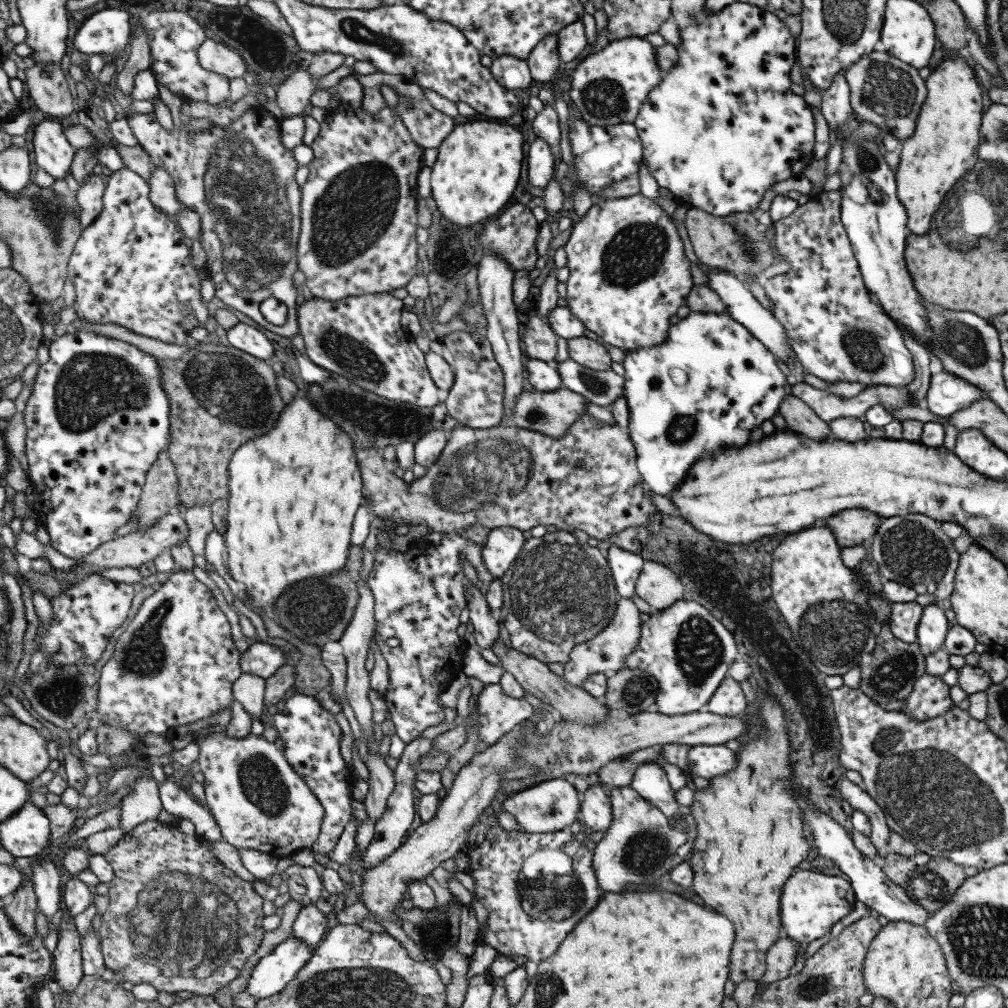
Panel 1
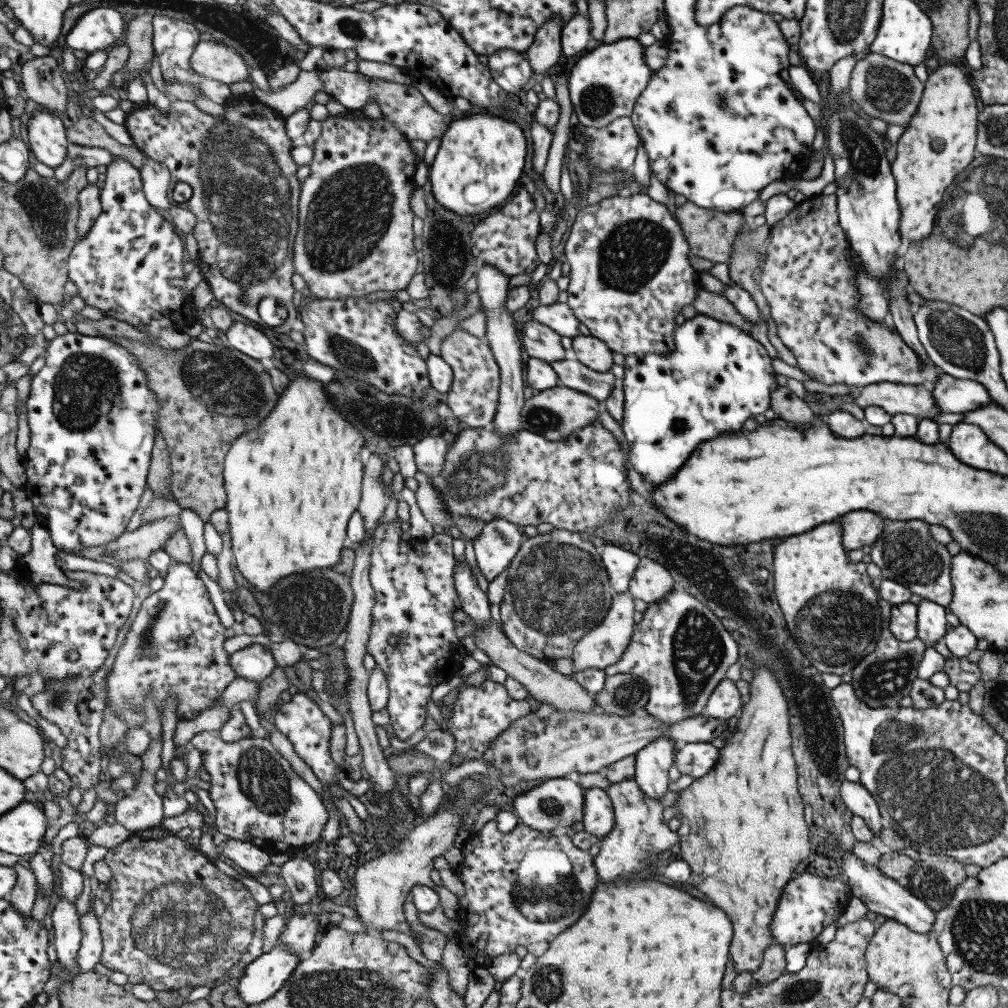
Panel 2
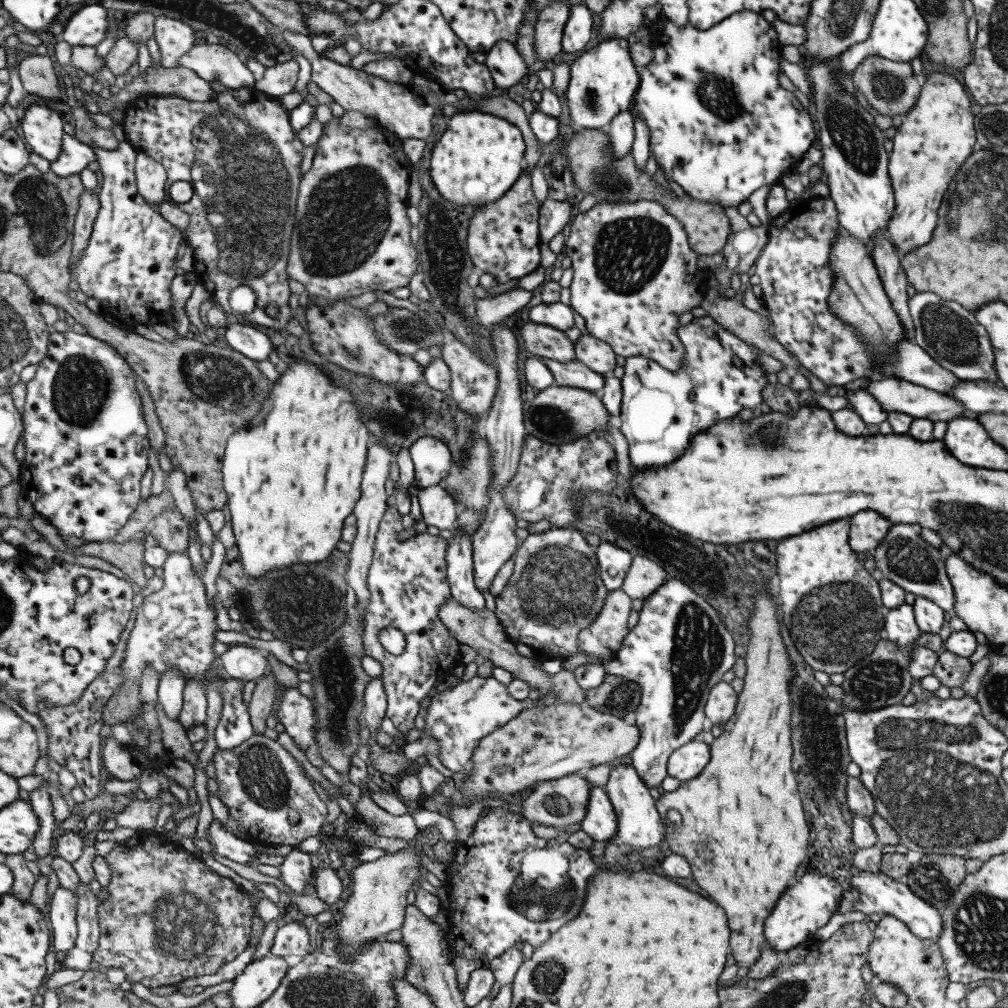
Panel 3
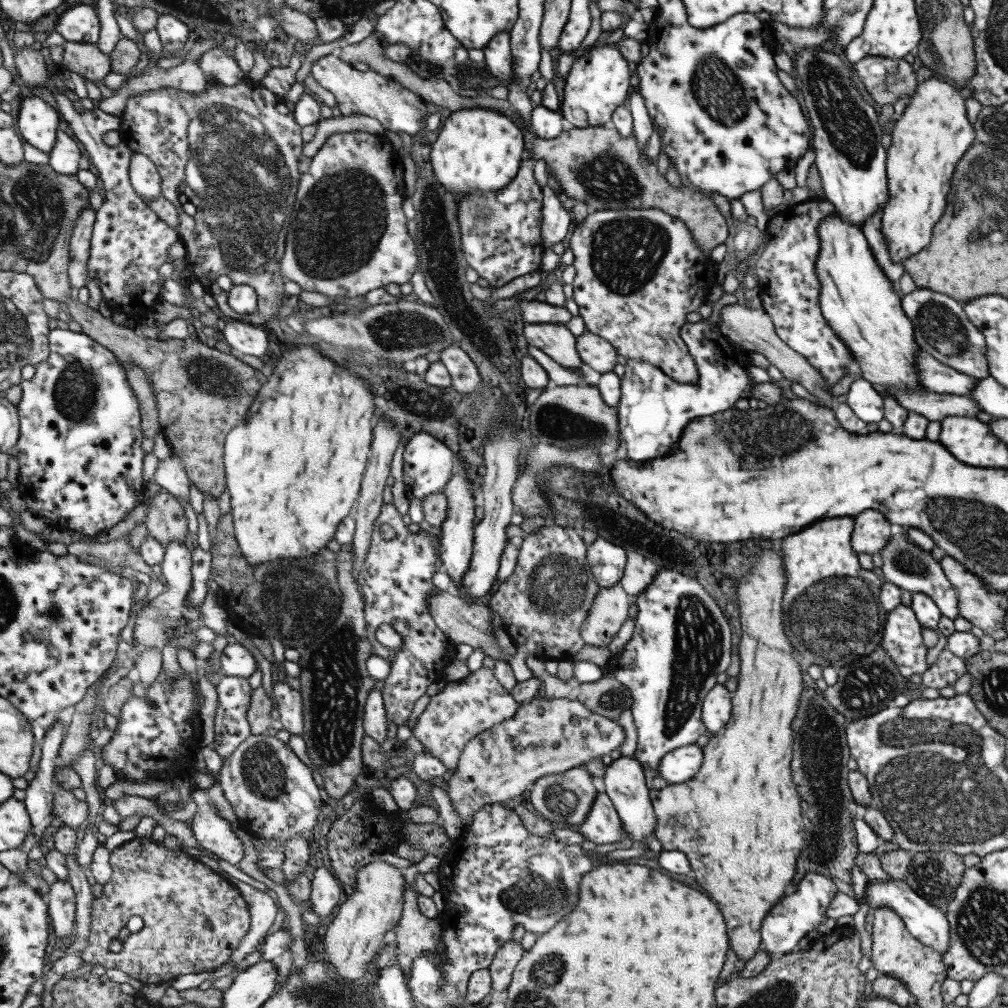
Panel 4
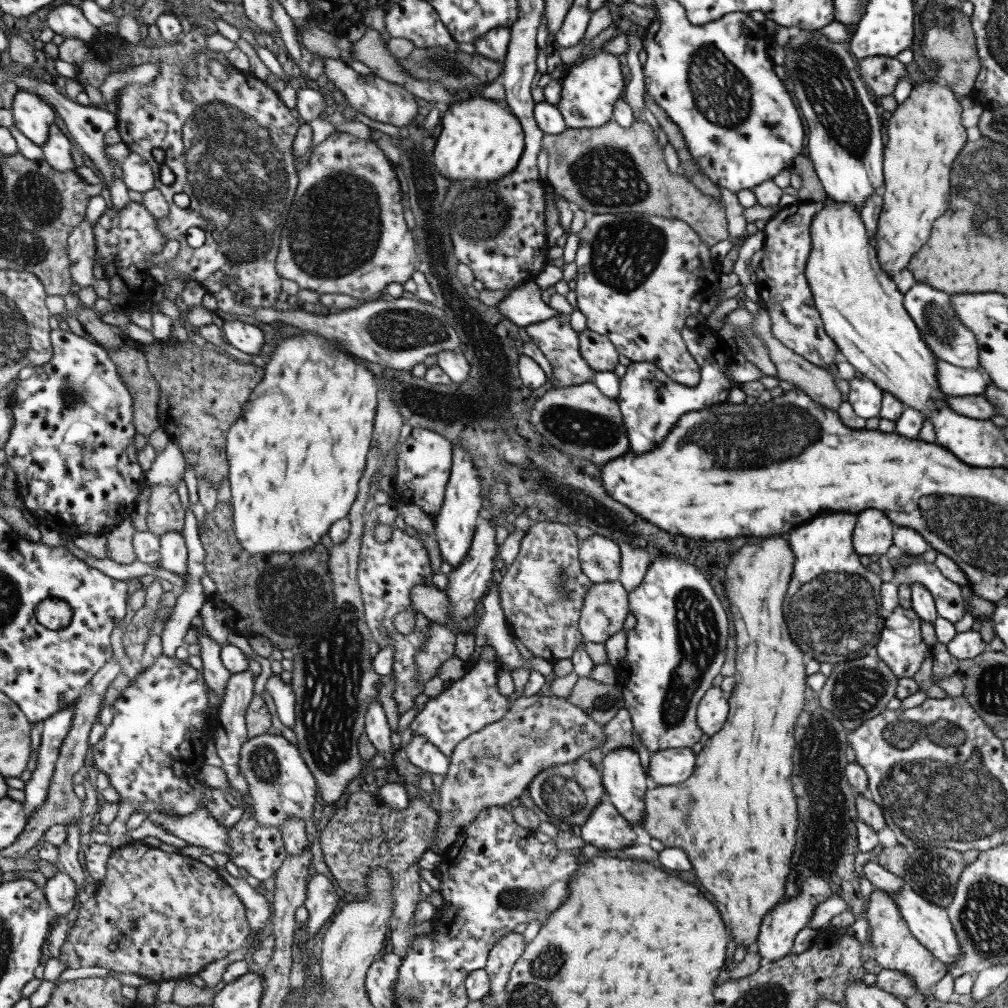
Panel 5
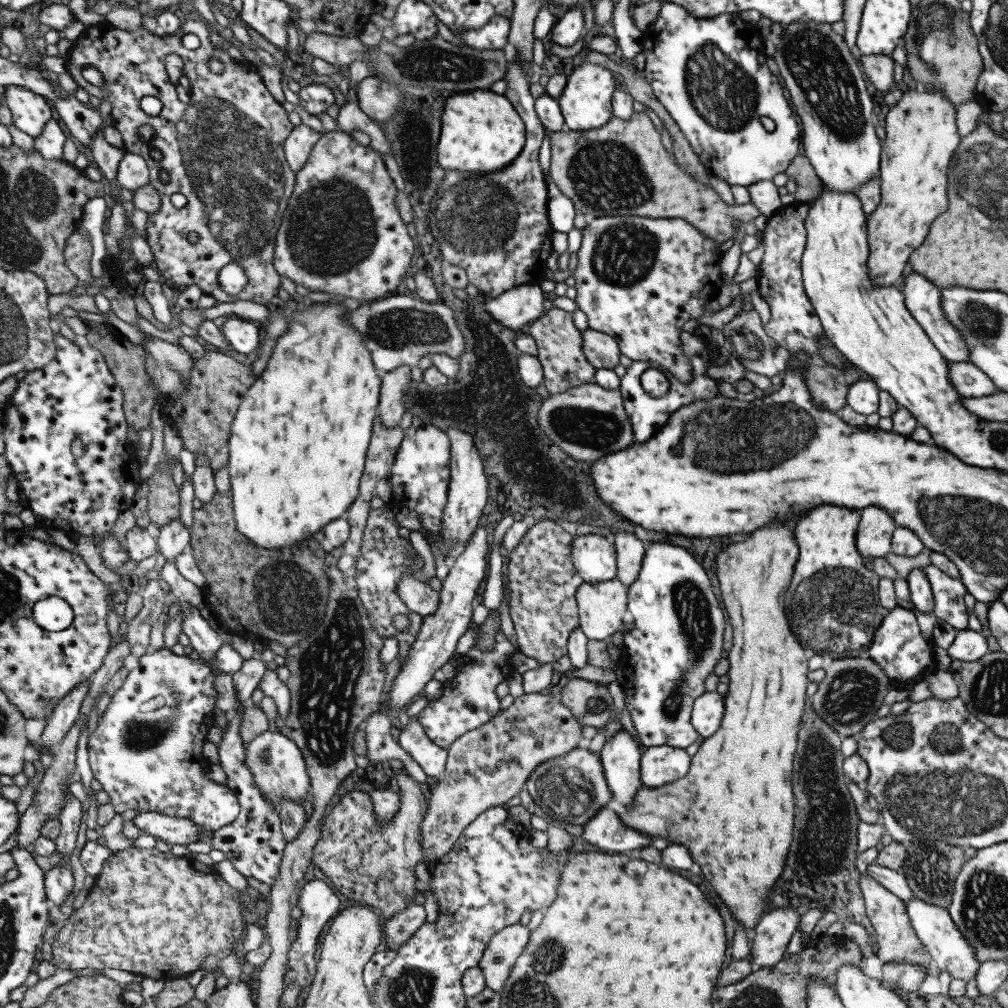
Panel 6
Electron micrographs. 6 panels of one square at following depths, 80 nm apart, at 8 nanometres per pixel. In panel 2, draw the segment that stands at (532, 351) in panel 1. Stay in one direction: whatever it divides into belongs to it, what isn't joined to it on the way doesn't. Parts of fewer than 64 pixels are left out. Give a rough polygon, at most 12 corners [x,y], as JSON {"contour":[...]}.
{"contour":[[533,318],[521,344],[531,358],[550,363],[568,357],[557,332]]}

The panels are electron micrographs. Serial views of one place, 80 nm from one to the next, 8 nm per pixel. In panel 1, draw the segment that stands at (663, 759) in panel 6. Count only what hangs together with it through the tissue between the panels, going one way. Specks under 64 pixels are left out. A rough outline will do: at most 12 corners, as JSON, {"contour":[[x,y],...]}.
{"contour":[[695,745],[686,754],[689,775],[731,772],[736,752],[725,745]]}

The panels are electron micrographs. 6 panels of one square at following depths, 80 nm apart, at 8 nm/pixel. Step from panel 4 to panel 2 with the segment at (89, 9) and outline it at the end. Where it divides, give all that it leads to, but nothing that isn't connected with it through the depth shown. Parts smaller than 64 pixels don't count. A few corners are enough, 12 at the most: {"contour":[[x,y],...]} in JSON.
{"contour":[[98,7],[81,16],[66,37],[75,50],[119,46],[123,16]]}

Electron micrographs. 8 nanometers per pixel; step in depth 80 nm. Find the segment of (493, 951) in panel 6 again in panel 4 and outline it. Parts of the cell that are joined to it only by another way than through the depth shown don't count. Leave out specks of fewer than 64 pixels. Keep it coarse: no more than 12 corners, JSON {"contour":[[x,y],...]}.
{"contour":[[512,938],[493,955],[492,990],[505,990],[524,950]]}

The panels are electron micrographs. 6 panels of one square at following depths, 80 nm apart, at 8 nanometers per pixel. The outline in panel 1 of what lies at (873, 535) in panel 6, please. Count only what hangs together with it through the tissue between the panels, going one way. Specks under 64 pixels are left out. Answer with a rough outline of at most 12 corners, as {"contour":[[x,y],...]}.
{"contour":[[847,509],[827,520],[840,548],[873,537],[881,518]]}

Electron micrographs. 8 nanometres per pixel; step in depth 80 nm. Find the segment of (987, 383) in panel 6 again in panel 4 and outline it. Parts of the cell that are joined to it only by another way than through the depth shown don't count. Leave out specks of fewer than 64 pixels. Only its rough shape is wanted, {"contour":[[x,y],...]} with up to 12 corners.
{"contour":[[921,350],[921,388],[967,395],[978,378],[961,374]]}

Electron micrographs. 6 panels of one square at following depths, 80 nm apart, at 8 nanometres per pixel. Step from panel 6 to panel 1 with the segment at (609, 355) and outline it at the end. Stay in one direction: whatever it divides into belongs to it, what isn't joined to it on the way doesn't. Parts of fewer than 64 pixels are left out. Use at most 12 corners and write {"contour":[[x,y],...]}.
{"contour":[[587,337],[566,339],[569,359],[585,368],[609,370],[607,350]]}

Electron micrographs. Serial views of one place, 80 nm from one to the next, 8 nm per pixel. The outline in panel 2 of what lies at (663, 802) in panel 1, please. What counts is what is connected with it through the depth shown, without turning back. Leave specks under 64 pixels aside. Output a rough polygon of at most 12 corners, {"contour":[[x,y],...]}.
{"contour":[[673,739],[634,754],[634,779],[658,800],[667,789]]}

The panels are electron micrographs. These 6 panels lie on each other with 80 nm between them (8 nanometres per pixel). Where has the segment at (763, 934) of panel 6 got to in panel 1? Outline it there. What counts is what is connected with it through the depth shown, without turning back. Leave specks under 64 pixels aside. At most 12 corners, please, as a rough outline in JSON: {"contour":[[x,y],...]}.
{"contour":[[795,870],[780,894],[782,936],[821,938],[855,904],[847,878]]}

